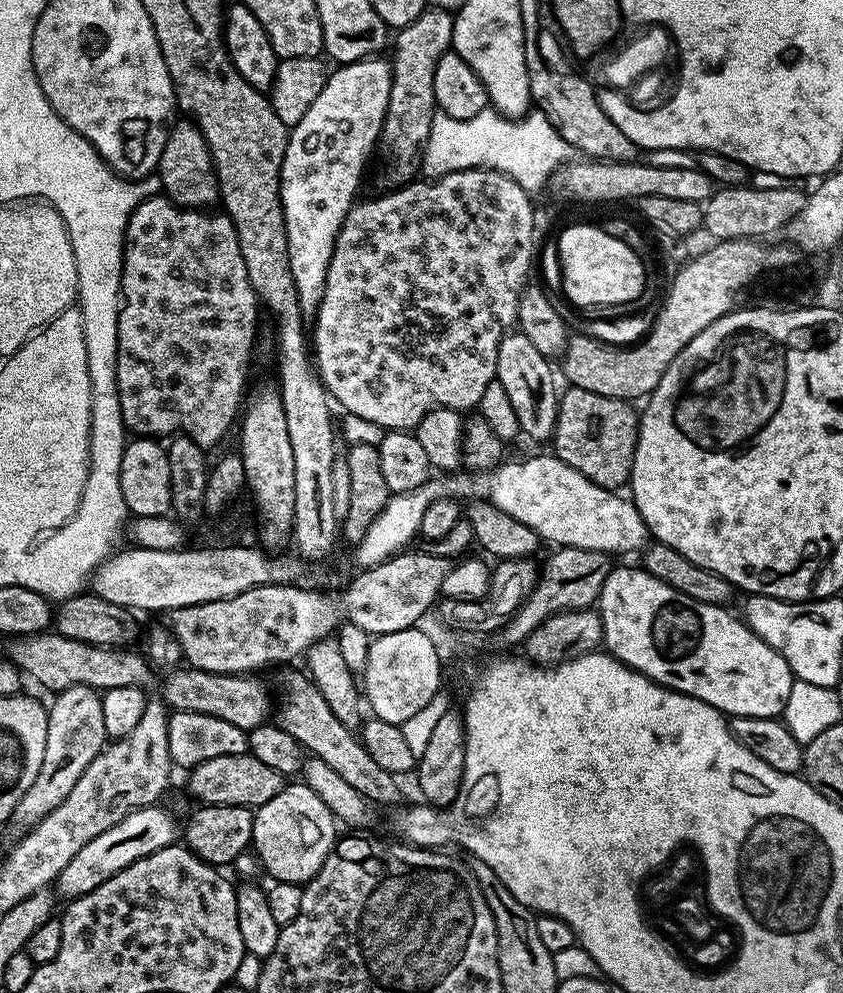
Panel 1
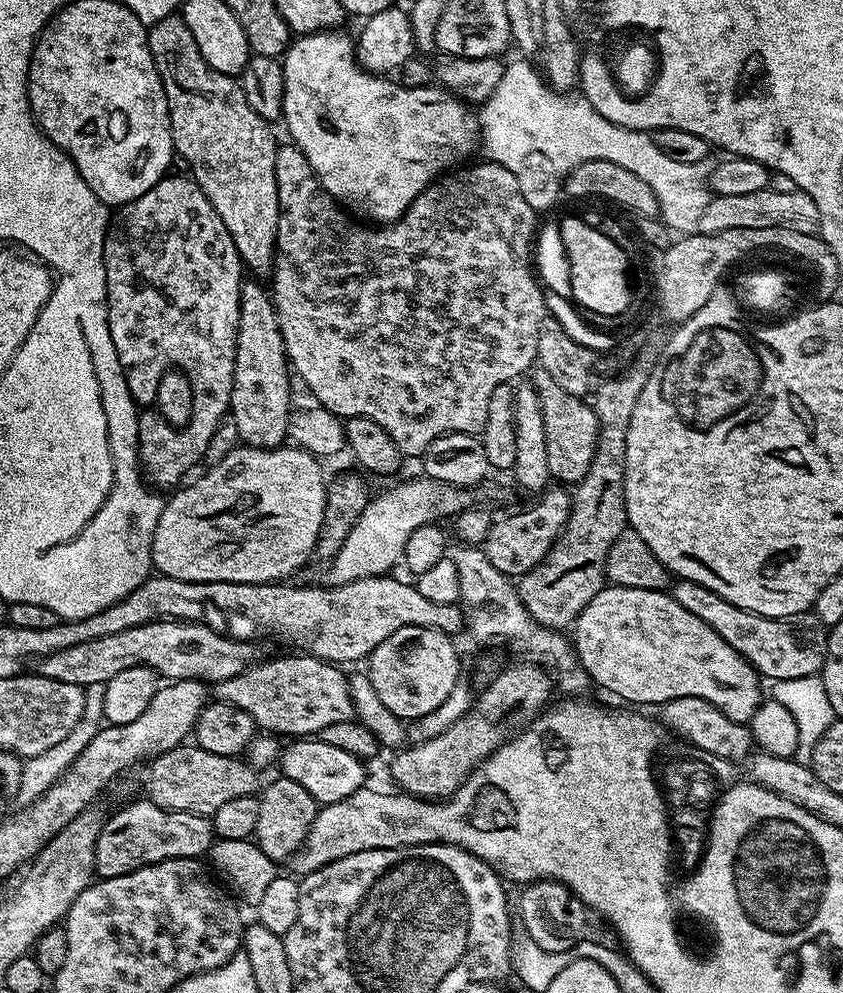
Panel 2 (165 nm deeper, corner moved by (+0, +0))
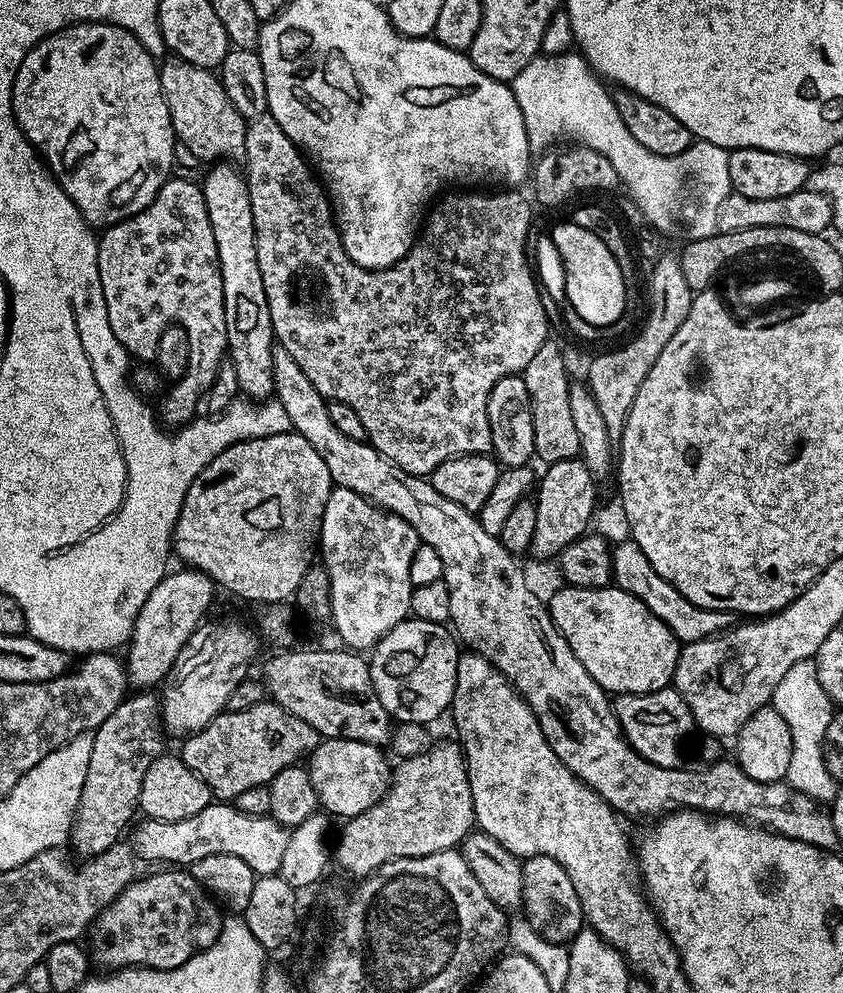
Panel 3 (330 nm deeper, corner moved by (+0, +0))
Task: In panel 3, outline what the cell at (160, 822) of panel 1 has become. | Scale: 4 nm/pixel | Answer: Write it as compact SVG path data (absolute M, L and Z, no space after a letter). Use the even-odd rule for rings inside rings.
M213 802L194 818L182 818L178 822L147 818L141 821L131 829L130 837L132 851L141 861L165 860L168 866L189 866L207 855L237 855L257 877L279 873L289 834L289 829L272 819L271 815L251 816L228 802Z

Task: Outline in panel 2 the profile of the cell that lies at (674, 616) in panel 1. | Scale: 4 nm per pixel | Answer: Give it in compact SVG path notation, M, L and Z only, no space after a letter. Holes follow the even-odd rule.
M605 586L605 588L589 602L586 606L586 610L582 610L582 614L576 619L574 631L576 631L576 636L574 635L576 659L579 660L584 671L588 673L589 681L591 681L595 687L597 684L598 687L605 688L606 691L613 692L614 695L621 696L624 700L629 700L629 702L632 703L629 705L644 706L640 704L653 704L653 706L659 706L679 696L702 698L703 700L709 700L714 706L718 706L722 710L722 714L726 714L726 718L730 718L739 724L748 724L752 715L754 715L762 703L762 696L760 696L762 677L760 673L752 667L750 661L742 656L733 646L728 645L706 622L698 618L697 615L690 613L685 607L680 606L678 602L675 601L675 598L667 591L651 592L650 590L638 590L637 588Z

